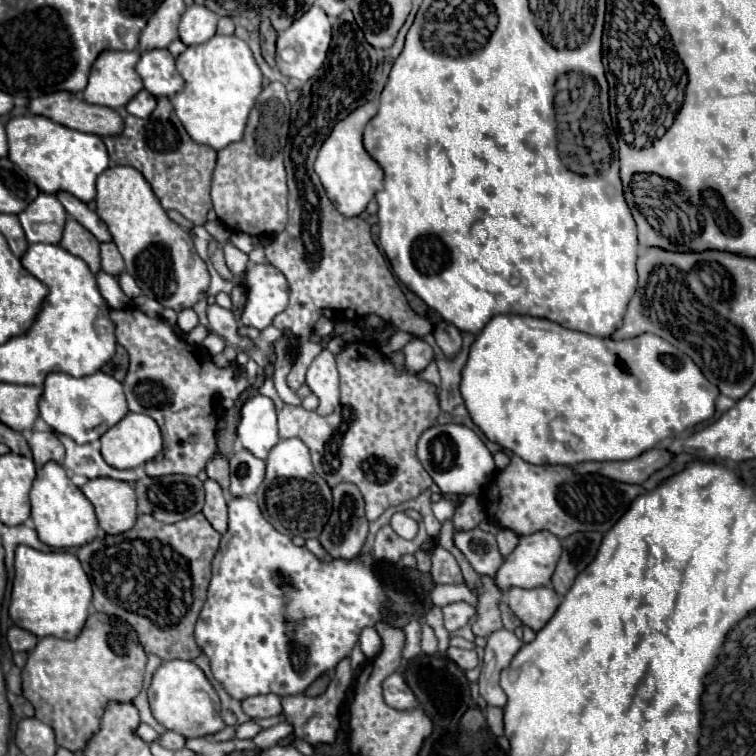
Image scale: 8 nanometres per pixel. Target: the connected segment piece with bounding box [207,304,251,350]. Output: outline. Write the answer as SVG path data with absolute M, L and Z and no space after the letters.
M213 304L213 306L207 306L207 318L209 318L209 328L215 334L219 334L227 344L235 346L237 350L249 348L251 340L237 336L237 322L235 322L231 310L225 310L225 308Z

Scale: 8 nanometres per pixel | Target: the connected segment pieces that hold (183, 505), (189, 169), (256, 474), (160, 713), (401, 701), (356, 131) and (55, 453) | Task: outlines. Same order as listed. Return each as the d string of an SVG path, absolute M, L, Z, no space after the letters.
M169 474L169 476L143 476L135 482L135 494L137 494L137 504L141 514L151 514L155 520L173 524L179 520L185 520L193 514L199 514L205 504L205 494L203 494L203 482L197 476L181 476L181 474Z
M159 98L157 108L147 120L129 114L123 122L125 128L121 134L103 138L111 162L139 170L151 184L153 194L165 210L177 210L195 226L203 226L207 212L211 210L209 182L217 162L217 152L211 146L197 144L189 138L183 124L173 112L169 98Z
M239 450L229 458L231 464L231 494L249 496L255 494L265 474L265 460L255 458L249 450Z
M187 660L163 662L155 670L149 686L149 706L159 724L185 738L211 736L225 728L219 716L219 696L195 662Z
M397 672L383 680L383 698L391 708L397 708L397 710L411 710L417 706L415 696L411 694L403 676Z
M367 102L365 106L353 110L347 118L337 122L315 160L315 172L319 174L329 200L343 216L361 214L367 208L369 200L375 196L375 192L383 188L383 168L367 154L363 146L363 128L375 114L377 106L373 102Z
M35 430L29 446L31 446L37 468L43 468L47 462L63 464L65 450L53 430Z

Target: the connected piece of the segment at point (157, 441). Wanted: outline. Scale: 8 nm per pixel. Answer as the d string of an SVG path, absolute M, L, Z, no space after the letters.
M129 412L101 436L101 454L109 466L137 468L161 452L161 432L147 414Z

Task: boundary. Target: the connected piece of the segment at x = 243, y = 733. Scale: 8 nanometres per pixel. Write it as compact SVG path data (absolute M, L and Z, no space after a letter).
M249 720L249 722L239 724L239 726L235 728L235 738L253 738L259 730L261 730L261 728L259 728L253 720Z

